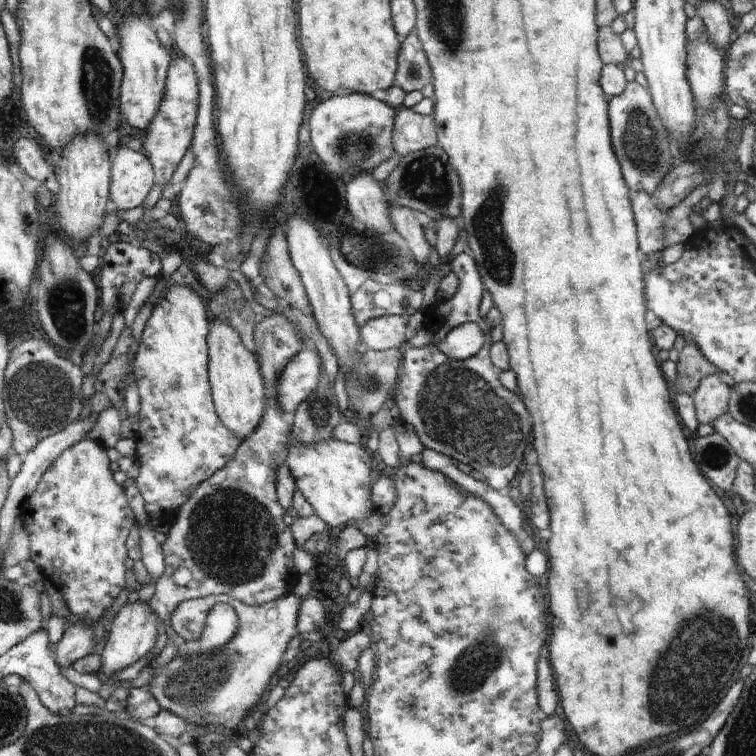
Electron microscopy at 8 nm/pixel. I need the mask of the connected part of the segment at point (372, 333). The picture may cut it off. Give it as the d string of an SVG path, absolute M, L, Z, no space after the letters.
M386 315L366 321L359 330L363 340L363 347L375 351L383 351L397 349L403 345L406 346L406 341L418 331L408 325L408 319L407 315Z

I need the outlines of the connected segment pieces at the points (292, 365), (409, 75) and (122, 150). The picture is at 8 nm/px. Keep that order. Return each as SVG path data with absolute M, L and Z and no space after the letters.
M310 349L297 352L280 371L276 381L276 402L283 412L294 412L319 383L321 358Z
M412 31L402 42L397 56L397 69L395 72L395 84L400 85L400 88L405 93L411 93L412 91L421 91L426 84L432 84L433 74L424 52L422 43L417 37L417 32Z
M122 145L113 151L111 157L111 204L120 211L142 207L156 183L148 157Z

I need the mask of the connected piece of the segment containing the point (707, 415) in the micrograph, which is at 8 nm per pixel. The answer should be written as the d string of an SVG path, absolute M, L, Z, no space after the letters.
M708 375L702 378L692 395L699 424L711 423L728 411L731 388L718 375Z

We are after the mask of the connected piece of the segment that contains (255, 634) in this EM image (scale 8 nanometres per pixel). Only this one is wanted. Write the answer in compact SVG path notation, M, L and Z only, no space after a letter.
M292 592L290 595L280 597L259 607L246 606L239 600L226 595L210 595L199 599L182 601L174 609L170 622L172 628L182 638L187 641L197 642L205 625L207 614L214 605L219 603L226 603L235 610L238 617L236 634L220 648L208 652L192 653L191 655L180 653L172 656L172 660L168 660L168 663L160 664L159 668L156 668L156 664L152 664L152 677L146 688L157 700L162 711L168 711L179 716L188 725L192 723L196 726L214 726L215 733L218 736L226 736L227 734L235 736L238 724L244 721L248 714L254 712L256 706L260 704L262 694L266 692L268 684L271 683L272 677L281 665L280 660L282 660L282 654L288 648L288 642L296 634L299 634L296 623L301 600L302 598L296 597Z

